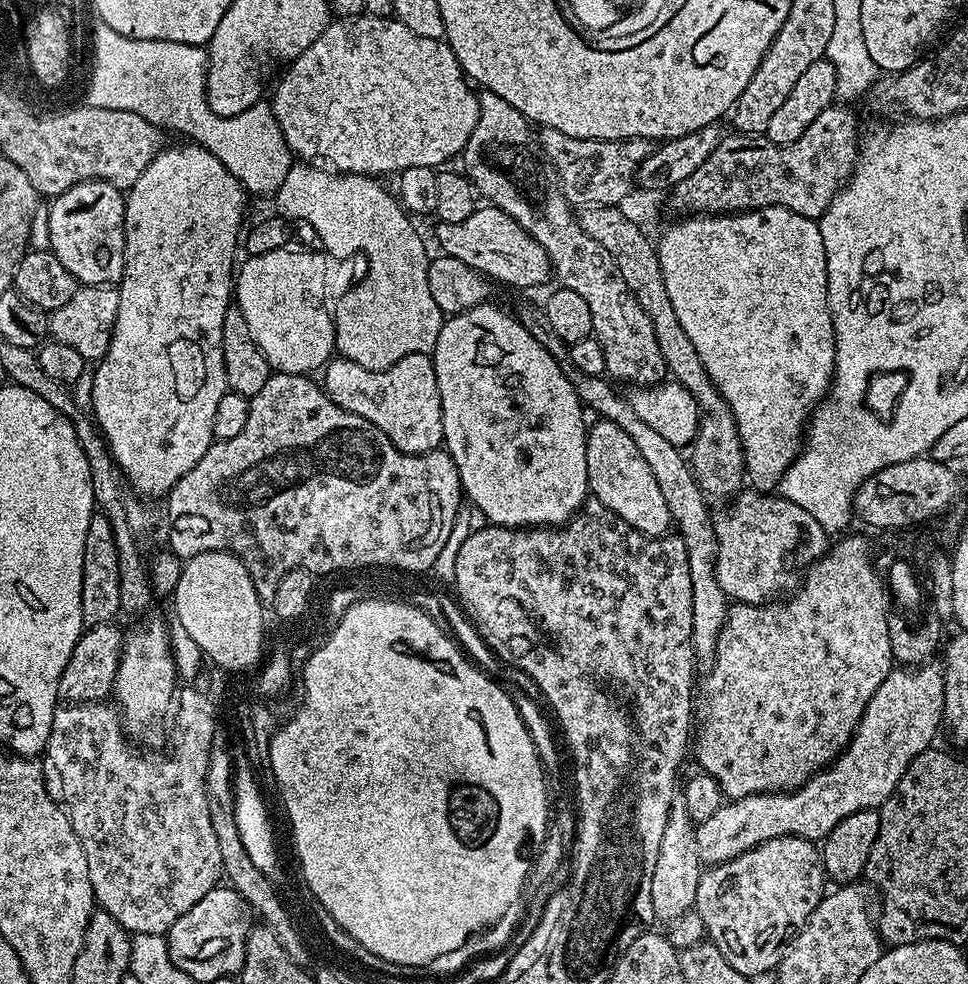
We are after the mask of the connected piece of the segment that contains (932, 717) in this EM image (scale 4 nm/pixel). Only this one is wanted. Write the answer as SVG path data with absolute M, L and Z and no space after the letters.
M929 662L919 666L896 666L892 673L874 690L874 698L866 706L850 742L844 751L826 768L815 772L800 788L793 788L791 792L763 792L747 796L741 800L728 800L721 804L710 818L696 824L696 837L700 845L700 860L703 865L715 866L733 860L762 842L770 838L783 836L801 836L803 840L823 842L842 822L842 818L850 818L863 808L879 809L880 805L894 794L902 774L926 749L933 747L936 731L941 730L944 718L943 706L943 674L944 669L939 663Z

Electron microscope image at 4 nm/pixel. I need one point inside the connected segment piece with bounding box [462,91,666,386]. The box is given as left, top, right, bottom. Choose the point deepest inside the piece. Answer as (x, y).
(502, 158)

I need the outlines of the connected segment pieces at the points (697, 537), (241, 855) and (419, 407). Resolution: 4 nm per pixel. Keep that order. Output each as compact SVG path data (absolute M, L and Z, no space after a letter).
M578 371L571 373L570 379L576 388L581 405L589 413L597 412L597 417L614 422L630 438L634 438L634 446L638 446L642 458L654 470L654 478L658 481L658 490L662 490L662 498L666 498L666 506L672 515L672 522L680 541L686 546L686 558L690 562L690 594L692 595L692 647L697 657L711 657L716 651L718 634L728 617L730 598L718 586L716 577L716 525L713 513L708 513L710 507L696 475L692 473L692 465L686 459L685 453L666 442L658 430L646 426L638 414L634 414L625 395L619 396L613 385L604 376L583 376Z
M213 747L212 755L208 757L208 774L204 777L204 785L208 791L208 809L210 810L210 823L214 826L214 835L218 838L218 851L222 853L222 866L227 883L238 893L241 893L249 905L258 913L265 925L271 928L273 934L278 938L278 942L286 950L286 954L291 960L303 961L304 944L300 941L300 936L296 933L296 928L292 925L292 920L288 917L288 912L284 909L284 904L280 901L277 885L267 880L258 867L254 866L253 859L246 852L246 846L242 844L241 835L238 834L238 827L235 821L235 792L232 789L233 781L233 753L231 751Z
M429 353L406 354L406 358L394 362L394 366L381 372L366 370L366 366L358 366L343 358L332 358L324 364L323 374L322 387L327 396L335 404L342 406L342 410L350 410L350 414L358 414L358 418L366 418L366 422L378 426L378 430L382 430L382 434L386 434L386 438L390 438L390 442L398 450L411 456L420 456L423 452L437 451L443 445L442 398L438 394L438 378L434 374L432 357Z

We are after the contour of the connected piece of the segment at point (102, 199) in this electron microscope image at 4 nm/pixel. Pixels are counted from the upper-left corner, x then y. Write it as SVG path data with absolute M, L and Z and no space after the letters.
M87 180L51 201L52 210L48 216L48 240L50 251L74 274L81 285L119 285L124 277L124 201L125 193L105 180Z

